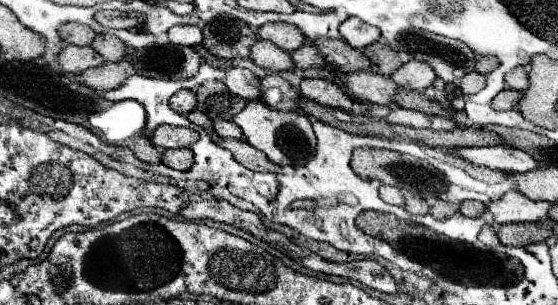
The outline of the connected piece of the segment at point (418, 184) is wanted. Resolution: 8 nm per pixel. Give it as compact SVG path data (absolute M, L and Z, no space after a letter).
M357 148L353 152L353 158L351 158L351 168L357 176L365 178L365 180L379 180L381 184L391 184L391 186L397 186L397 188L411 188L413 194L419 194L421 198L431 198L431 196L439 196L445 188L445 182L441 180L441 176L437 174L437 170L419 160L419 158L413 158L409 154L399 154L399 152L391 152L391 150L377 150L377 148Z

